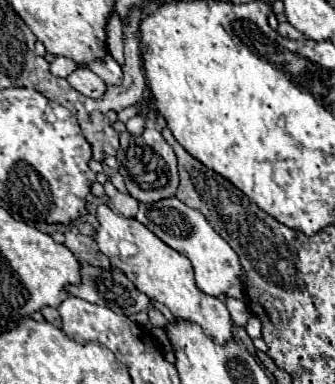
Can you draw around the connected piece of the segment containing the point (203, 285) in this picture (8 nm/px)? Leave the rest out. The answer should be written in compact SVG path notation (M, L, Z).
M171 197L171 199L161 199L159 203L151 203L151 205L139 203L139 213L135 219L141 221L149 231L153 231L171 249L189 257L195 269L197 287L203 293L213 295L213 297L229 295L235 299L245 299L245 287L241 285L241 279L239 279L241 277L239 257L229 247L229 243L213 231L213 227L207 223L201 211L187 207L177 197Z

